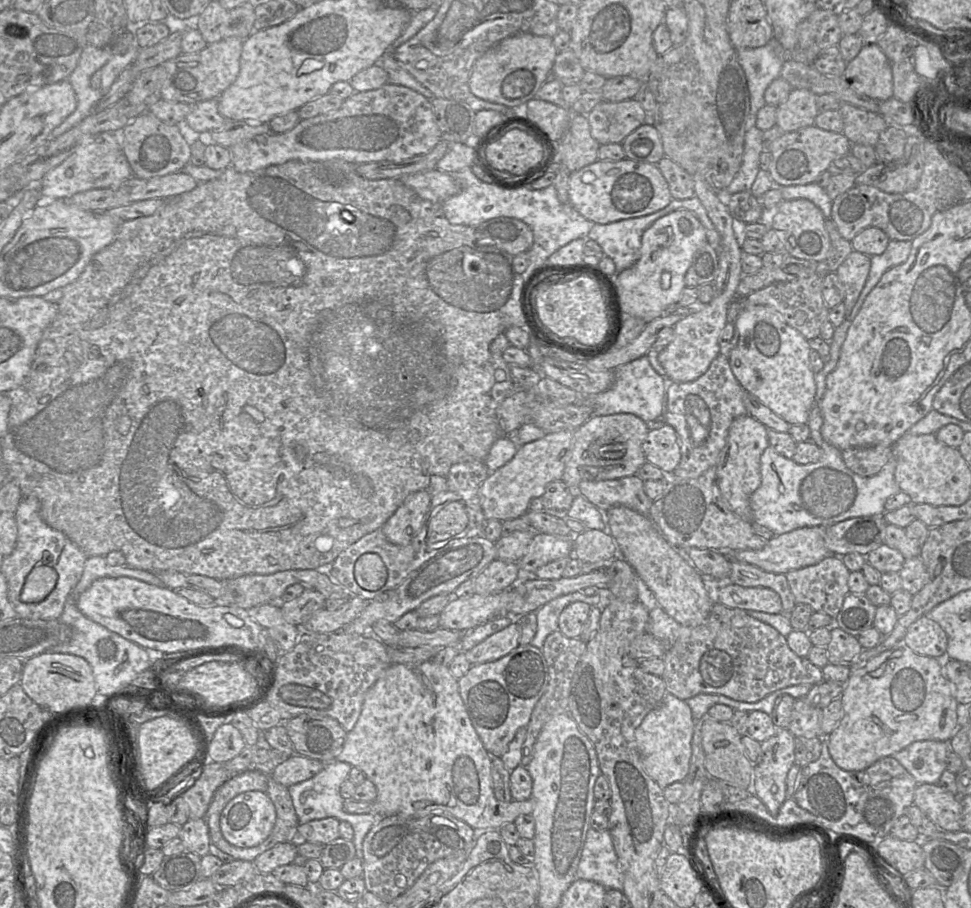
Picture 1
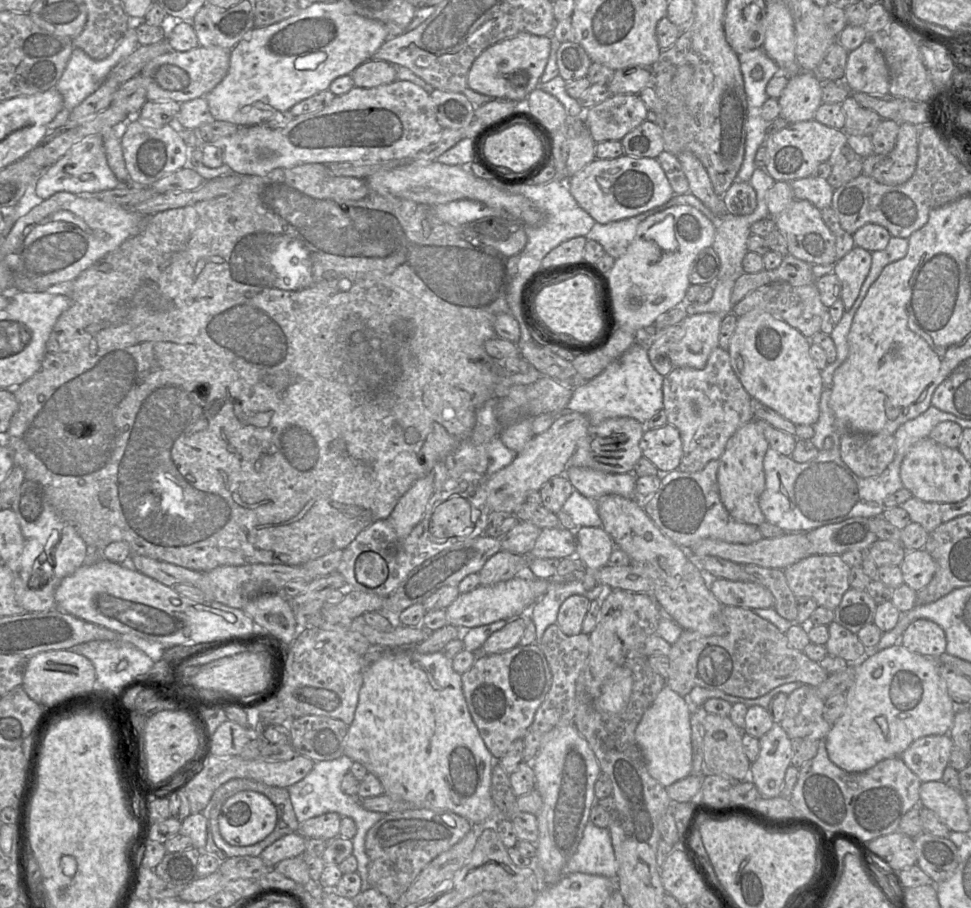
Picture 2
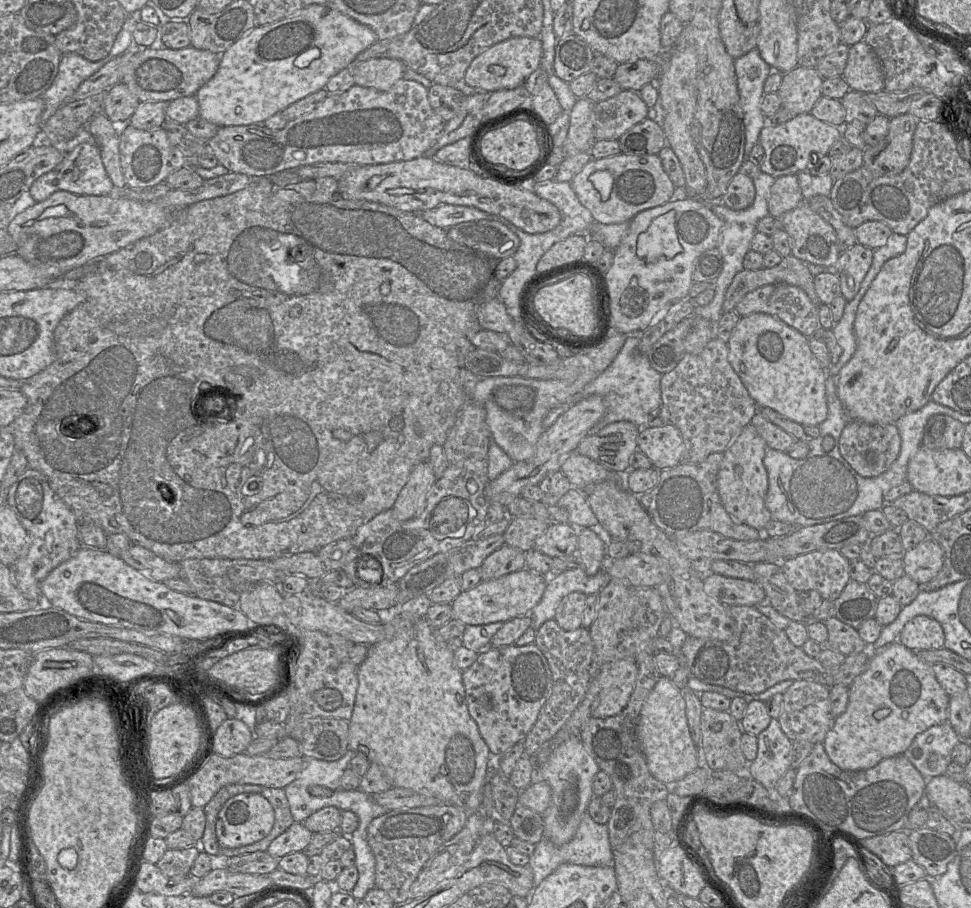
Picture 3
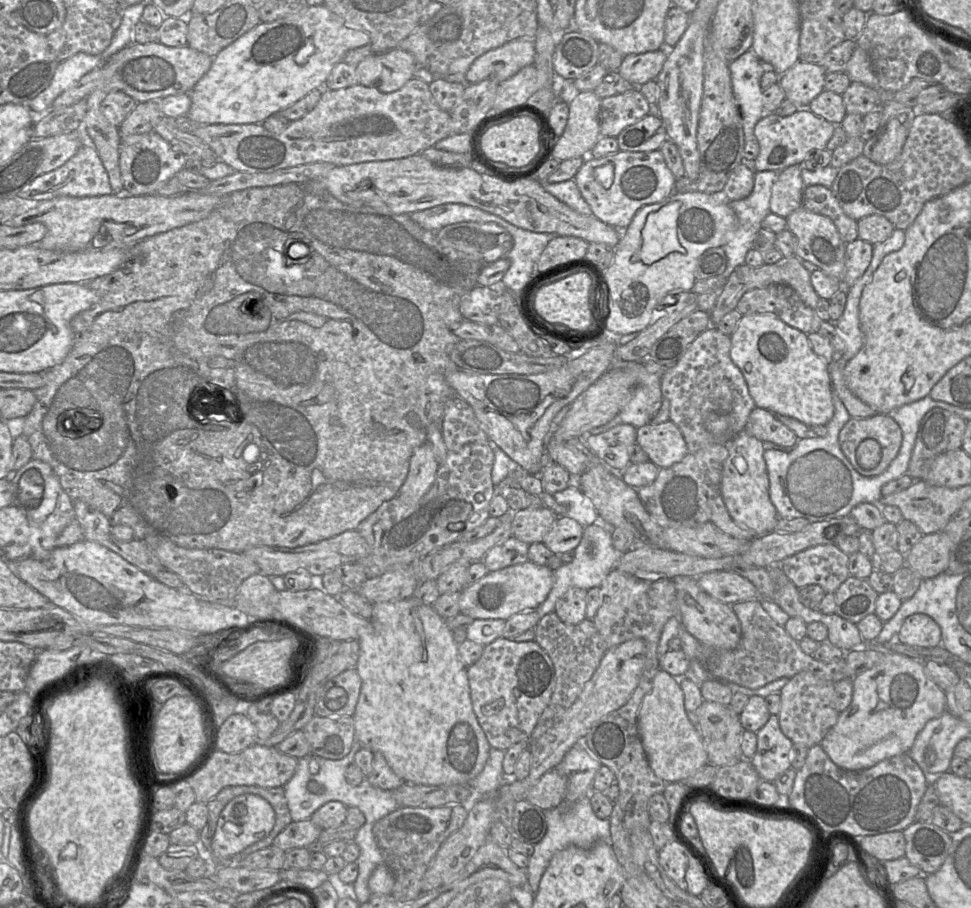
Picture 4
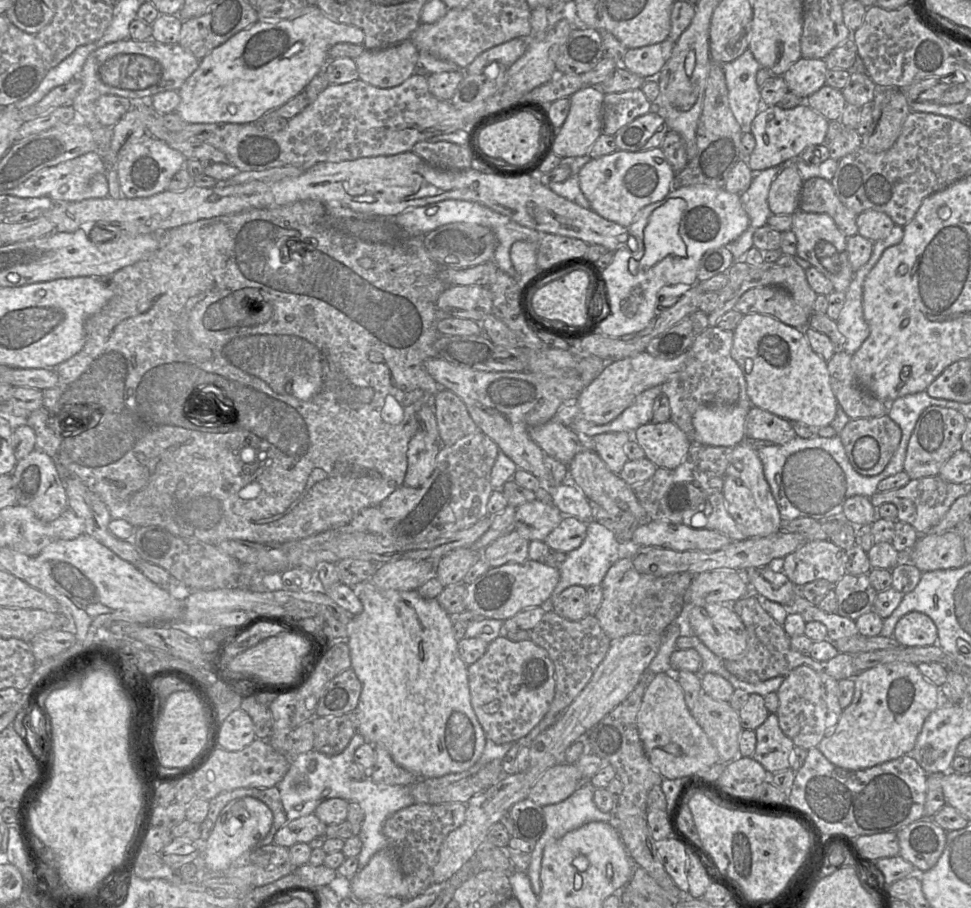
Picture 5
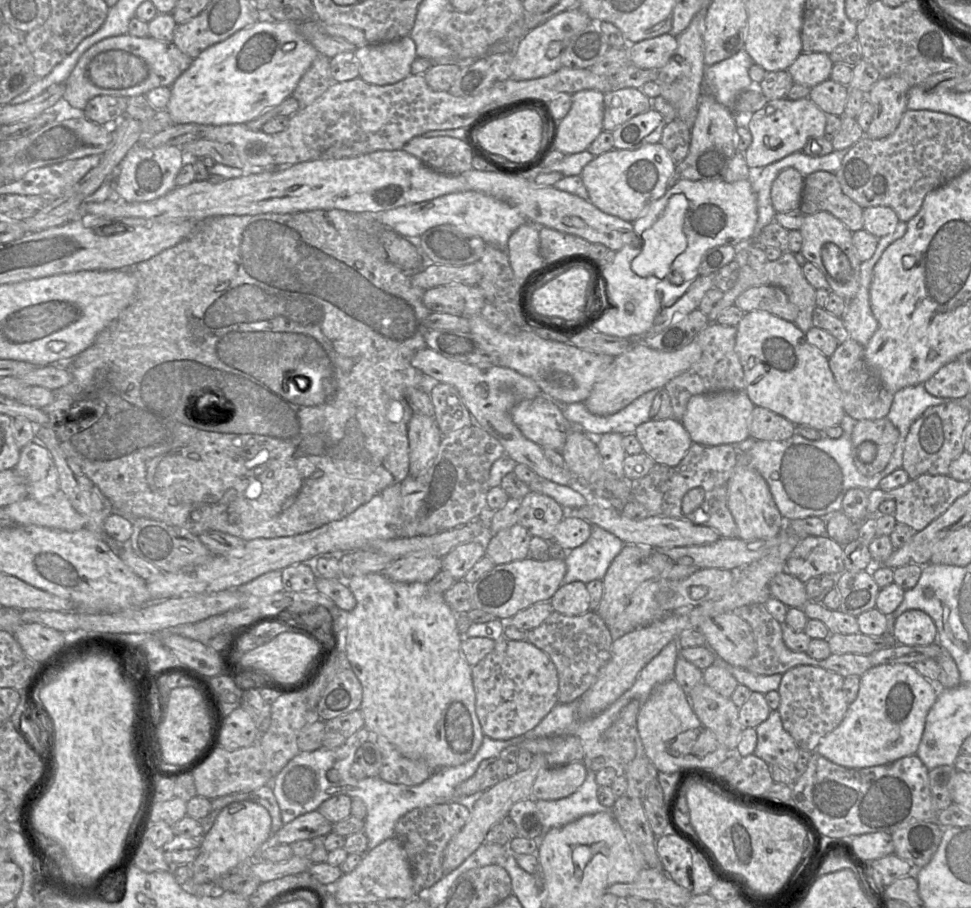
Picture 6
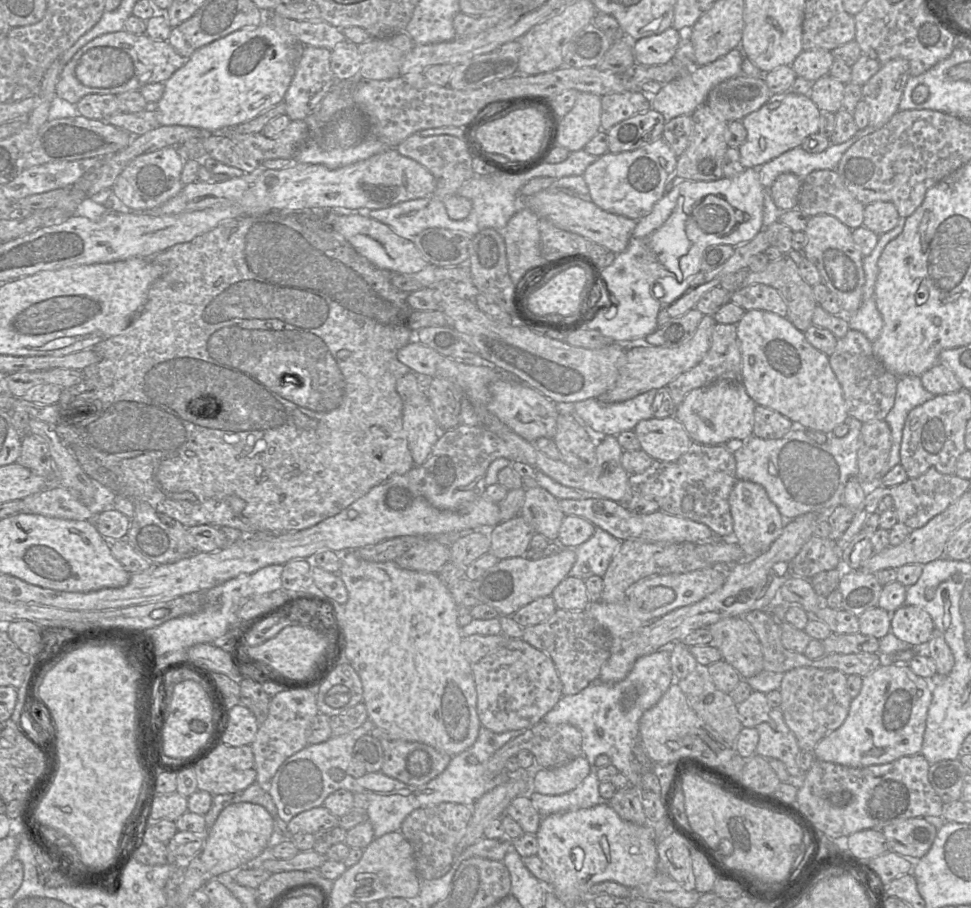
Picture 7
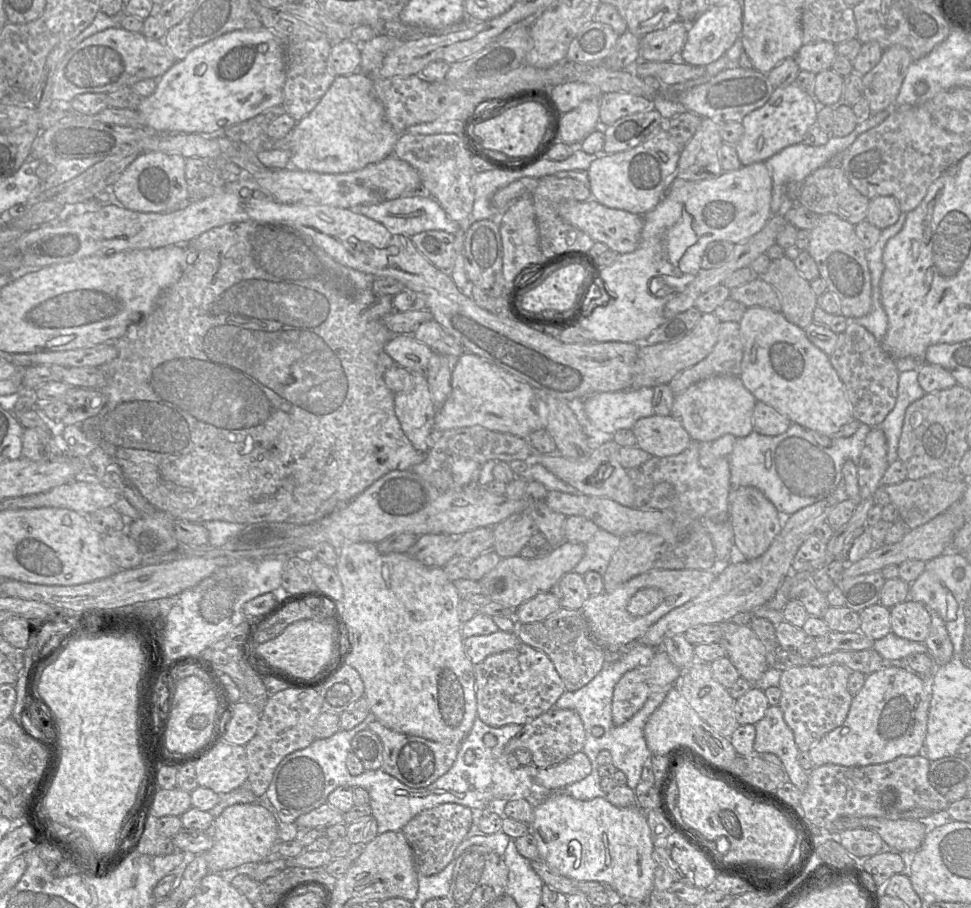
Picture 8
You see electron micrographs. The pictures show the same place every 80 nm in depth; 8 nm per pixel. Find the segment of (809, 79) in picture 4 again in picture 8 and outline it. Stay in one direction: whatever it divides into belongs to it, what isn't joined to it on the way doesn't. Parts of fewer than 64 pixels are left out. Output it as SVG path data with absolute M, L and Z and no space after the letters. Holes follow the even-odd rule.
M817 41L802 45L795 59L800 70L818 74L831 69L836 55L835 44L828 41Z

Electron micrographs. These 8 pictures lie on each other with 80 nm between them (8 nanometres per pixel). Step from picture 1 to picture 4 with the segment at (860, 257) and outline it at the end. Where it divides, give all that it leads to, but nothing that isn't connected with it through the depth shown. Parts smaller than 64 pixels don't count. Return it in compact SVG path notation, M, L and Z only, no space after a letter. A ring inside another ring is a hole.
M860 238L846 243L842 289L848 290L866 271L872 259L873 245Z

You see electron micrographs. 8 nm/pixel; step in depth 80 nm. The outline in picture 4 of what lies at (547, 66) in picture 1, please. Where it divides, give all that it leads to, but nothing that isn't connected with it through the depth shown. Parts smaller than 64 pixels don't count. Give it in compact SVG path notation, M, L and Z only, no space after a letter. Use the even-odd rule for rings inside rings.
M516 38L475 59L465 73L465 79L468 84L485 79L503 82L523 67L534 64L535 54L534 39Z

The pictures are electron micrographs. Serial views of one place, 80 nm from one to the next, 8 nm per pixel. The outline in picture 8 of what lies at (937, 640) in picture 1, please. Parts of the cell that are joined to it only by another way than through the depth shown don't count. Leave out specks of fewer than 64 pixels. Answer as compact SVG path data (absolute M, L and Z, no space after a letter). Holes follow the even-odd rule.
M909 598L890 608L891 631L901 638L924 643L930 622L930 611L925 605Z

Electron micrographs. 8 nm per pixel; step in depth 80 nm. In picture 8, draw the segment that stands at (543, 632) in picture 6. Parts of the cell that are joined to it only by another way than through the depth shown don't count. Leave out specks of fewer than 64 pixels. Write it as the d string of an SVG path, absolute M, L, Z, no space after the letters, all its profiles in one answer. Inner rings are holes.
M560 608L546 619L522 624L515 620L515 633L521 643L543 651L554 664L566 691L576 691L588 684L609 659L604 648L590 637L590 629L581 610Z

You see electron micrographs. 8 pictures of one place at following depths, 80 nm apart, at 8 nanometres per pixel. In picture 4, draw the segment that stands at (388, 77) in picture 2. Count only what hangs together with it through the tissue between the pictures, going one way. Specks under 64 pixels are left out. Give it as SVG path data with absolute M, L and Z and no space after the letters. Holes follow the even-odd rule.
M401 48L374 53L356 65L357 81L382 93L400 89L418 67L414 56Z

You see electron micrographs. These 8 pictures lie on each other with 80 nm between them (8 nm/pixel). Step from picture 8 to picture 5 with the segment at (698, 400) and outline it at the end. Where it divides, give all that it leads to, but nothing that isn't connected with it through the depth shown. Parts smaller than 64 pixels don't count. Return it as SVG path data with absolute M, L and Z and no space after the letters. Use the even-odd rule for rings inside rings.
M712 405L700 407L693 415L692 443L733 448L745 439L745 421L751 407L738 405Z

